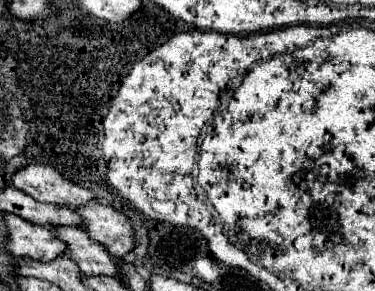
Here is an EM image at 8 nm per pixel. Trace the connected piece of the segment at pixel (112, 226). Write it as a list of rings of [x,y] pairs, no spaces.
[[[92,203],[92,207],[76,207],[74,211],[84,215],[86,231],[90,231],[92,239],[104,243],[112,255],[122,259],[134,249],[134,229],[128,215],[100,203]]]

